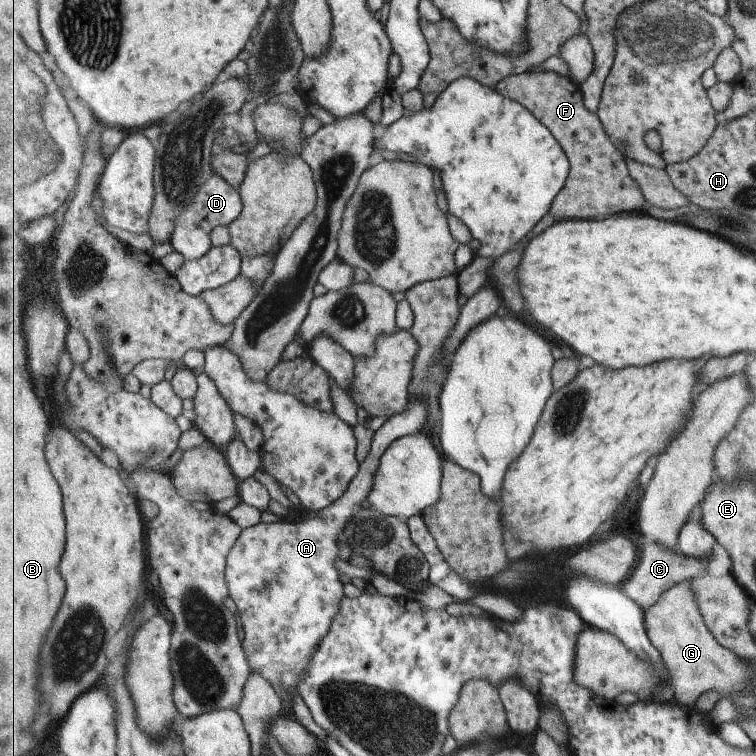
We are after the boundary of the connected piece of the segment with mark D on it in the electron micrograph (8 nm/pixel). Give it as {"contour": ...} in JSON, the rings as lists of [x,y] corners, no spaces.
{"contour":[[[213,170],[206,183],[196,188],[194,196],[187,203],[183,203],[175,218],[175,230],[170,241],[183,257],[191,260],[200,259],[212,247],[209,236],[211,230],[216,226],[228,226],[239,215],[241,208],[241,198],[237,189]]]}

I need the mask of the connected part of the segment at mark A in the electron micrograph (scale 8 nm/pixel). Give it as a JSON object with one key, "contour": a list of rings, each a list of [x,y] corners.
{"contour":[[[409,400],[406,411],[387,419],[376,431],[370,455],[361,464],[359,474],[350,484],[345,495],[330,507],[317,512],[313,519],[305,518],[300,523],[283,518],[279,523],[259,523],[258,525],[242,529],[242,535],[231,549],[228,556],[226,575],[230,586],[230,598],[234,601],[239,612],[240,620],[245,632],[245,652],[250,667],[261,673],[276,689],[283,700],[283,704],[290,708],[287,701],[289,688],[298,693],[298,684],[303,684],[306,666],[313,658],[314,650],[319,648],[320,640],[330,631],[335,617],[338,615],[343,596],[343,582],[339,580],[341,573],[335,568],[337,558],[337,540],[342,538],[346,522],[359,508],[373,486],[374,476],[380,465],[385,451],[398,438],[421,433],[428,422],[428,408],[426,401],[411,403]]]}

